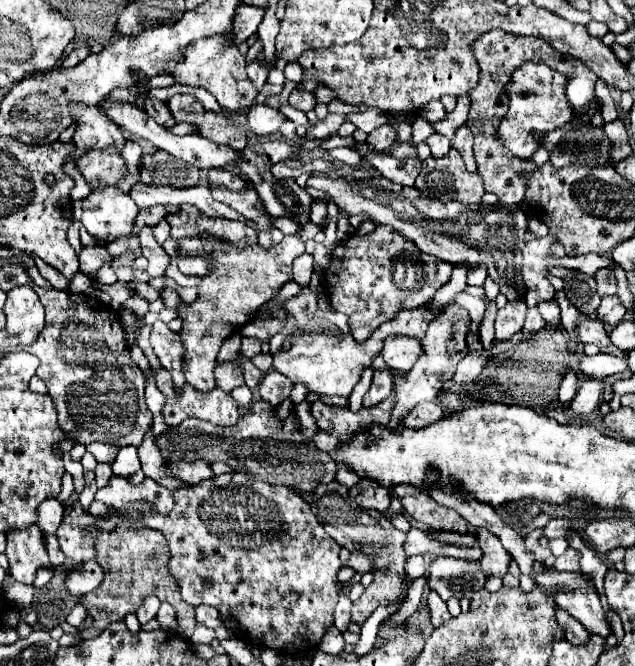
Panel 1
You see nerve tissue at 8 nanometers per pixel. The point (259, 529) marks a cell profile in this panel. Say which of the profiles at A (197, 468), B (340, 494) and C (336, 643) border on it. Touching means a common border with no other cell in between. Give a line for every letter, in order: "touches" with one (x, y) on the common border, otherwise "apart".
A: touches (200, 481)
B: touches (323, 524)
C: touches (323, 635)

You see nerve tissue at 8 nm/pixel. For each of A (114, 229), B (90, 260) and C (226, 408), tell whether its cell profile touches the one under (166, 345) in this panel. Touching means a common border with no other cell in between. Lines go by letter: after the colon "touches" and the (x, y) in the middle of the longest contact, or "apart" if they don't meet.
A: apart
B: apart
C: touches (161, 362)

